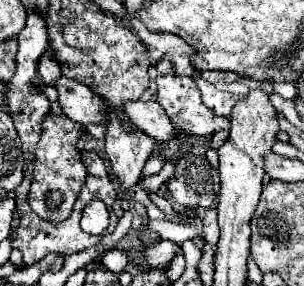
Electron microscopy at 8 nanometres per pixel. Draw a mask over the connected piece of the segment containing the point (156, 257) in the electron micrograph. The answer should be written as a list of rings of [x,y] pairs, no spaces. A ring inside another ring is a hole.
[[[157,240],[149,244],[149,252],[145,252],[145,262],[151,268],[165,268],[173,260],[173,256],[179,252],[179,244],[171,240]]]

